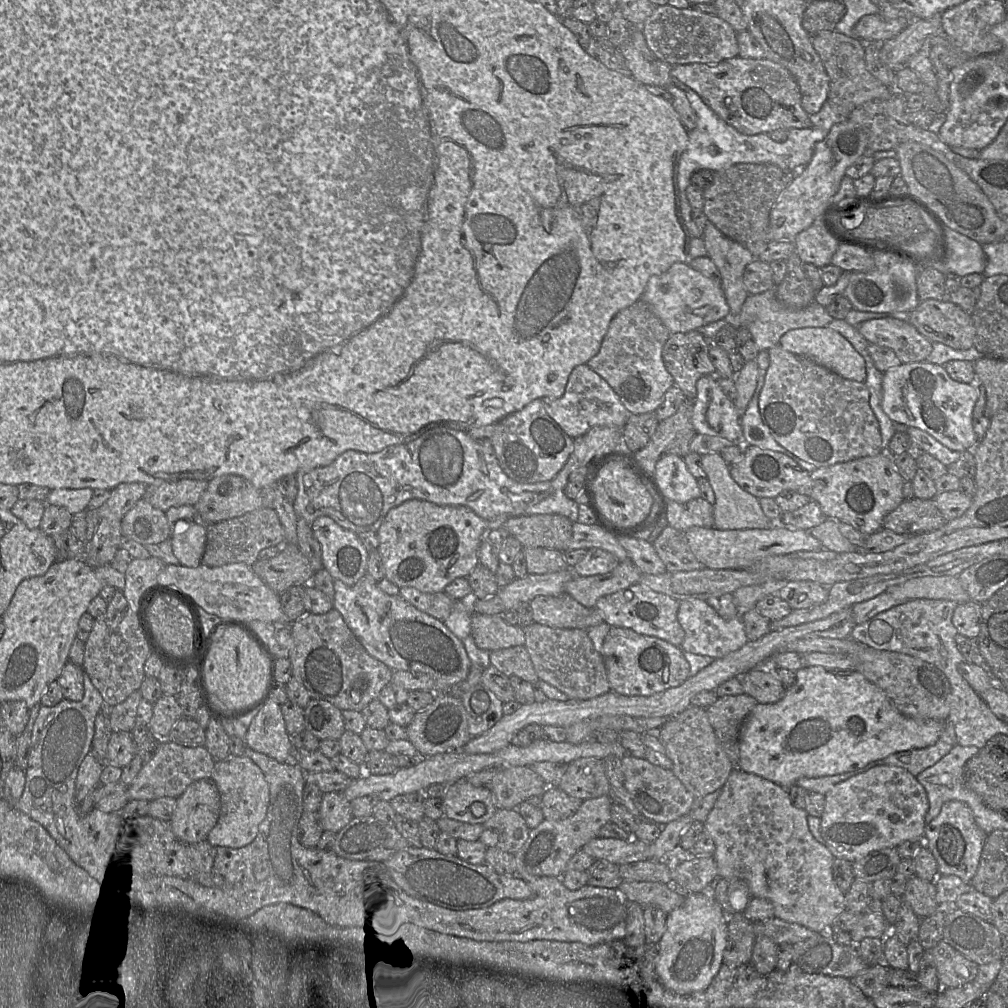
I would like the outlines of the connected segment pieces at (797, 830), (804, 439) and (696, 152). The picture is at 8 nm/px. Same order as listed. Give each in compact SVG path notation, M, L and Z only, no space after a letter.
M735 768L721 788L720 796L703 827L715 843L714 859L719 878L743 881L751 897L764 898L773 904L775 917L805 926L814 932L827 932L834 920L846 910L845 894L833 878L835 857L813 837L807 817L804 809L792 804L786 788Z
M779 344L770 348L768 353L770 363L759 396L759 412L778 444L817 468L886 451L864 382L846 379L806 357L784 350Z
M673 76L672 80L675 86L686 93L697 115L697 126L688 132L689 144L680 157L678 170L681 212L692 238L703 237L703 231L697 227L692 219L693 209L686 196L686 189L691 184L693 172L700 169L719 171L739 163L771 163L781 168L798 171L811 161L815 145L828 135L832 126L847 119L838 114L827 100L818 113L810 115L812 127L790 129L788 138L784 142L776 142L766 133L744 135L722 120L693 89Z

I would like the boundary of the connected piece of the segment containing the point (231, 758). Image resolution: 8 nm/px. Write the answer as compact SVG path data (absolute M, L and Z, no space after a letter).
M229 754L215 762L210 778L216 785L221 800L220 815L206 840L213 846L244 847L258 833L260 823L267 814L270 792L269 784L260 767L246 756Z

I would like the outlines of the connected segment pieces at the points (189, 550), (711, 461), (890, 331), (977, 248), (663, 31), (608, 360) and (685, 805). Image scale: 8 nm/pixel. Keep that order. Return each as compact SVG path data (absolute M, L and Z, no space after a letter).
M198 520L181 526L180 532L171 538L172 551L179 564L185 567L197 567L205 551L207 525Z
M712 452L702 455L701 457L702 468L706 473L706 477L715 494L715 502L713 504L713 527L719 530L729 529L766 529L772 526L772 524L778 524L778 522L772 522L763 512L758 498L751 495L747 491L743 490L731 477L729 467L724 459L718 452Z
M887 317L862 322L858 332L868 341L894 351L901 363L923 362L932 351L932 342L909 322Z
M948 227L945 234L948 246L947 260L944 264L936 264L933 267L945 275L954 273L963 277L972 273L983 274L987 256L982 245Z
M668 4L656 6L641 27L654 56L671 66L692 63L717 64L739 56L737 32L716 14L707 14L692 7L677 9Z
M638 300L614 316L599 352L586 363L609 384L631 415L654 412L665 392L674 385L662 359L662 349L670 334L650 306Z
M624 756L624 787L641 814L657 824L666 825L690 813L695 798L670 769L651 764L646 758Z

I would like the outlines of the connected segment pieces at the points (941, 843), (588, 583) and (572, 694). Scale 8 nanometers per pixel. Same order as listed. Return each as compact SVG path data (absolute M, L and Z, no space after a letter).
M951 800L945 802L939 814L925 824L923 844L934 856L940 875L956 875L970 883L977 871L987 835L977 825L971 809L964 802Z
M630 560L619 562L610 573L592 576L575 575L564 586L564 592L578 603L591 609L596 608L600 597L613 594L638 583L642 573Z
M532 623L523 628L524 646L531 658L539 680L543 680L566 694L570 699L588 700L610 691L601 653L597 652L587 630L552 628Z

